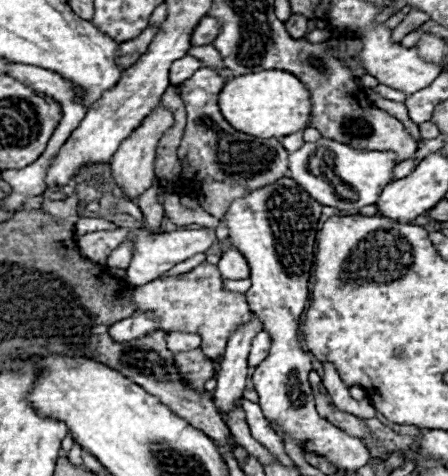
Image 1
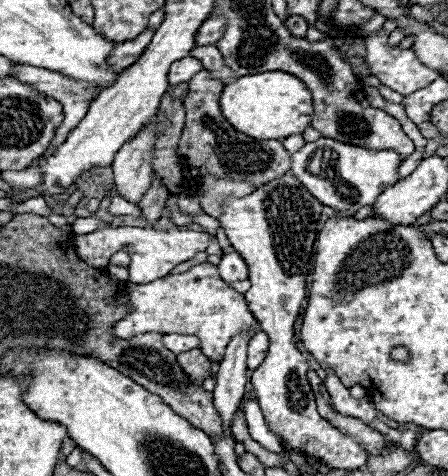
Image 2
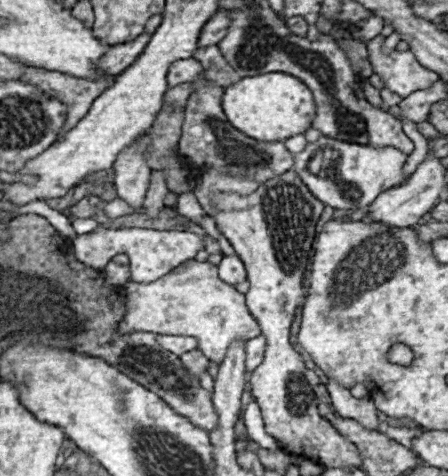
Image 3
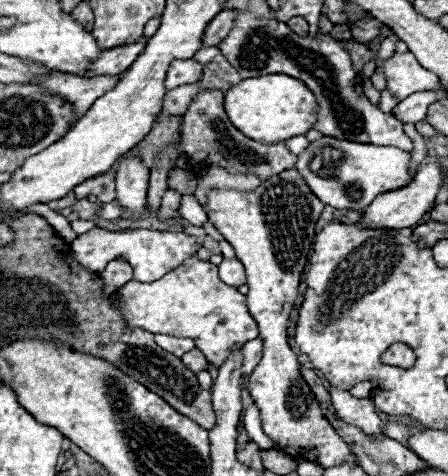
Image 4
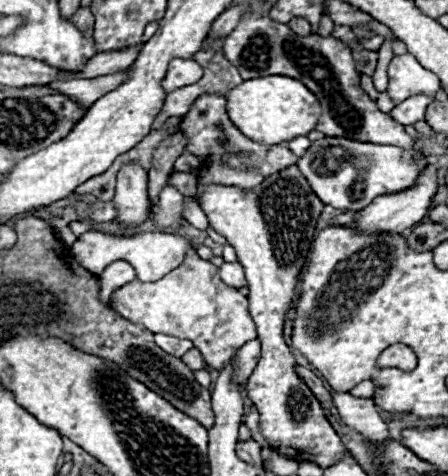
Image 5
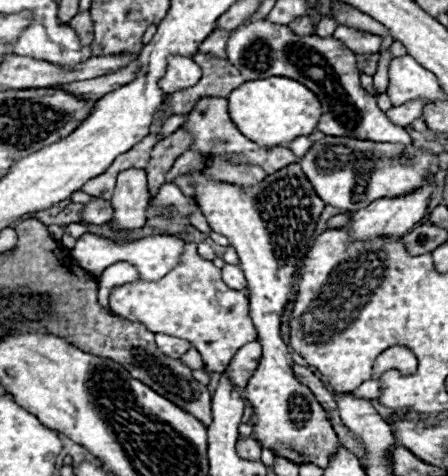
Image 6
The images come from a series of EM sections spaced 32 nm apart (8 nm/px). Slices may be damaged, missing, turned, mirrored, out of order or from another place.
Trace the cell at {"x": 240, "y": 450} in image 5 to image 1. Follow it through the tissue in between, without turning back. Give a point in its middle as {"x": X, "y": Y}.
{"x": 252, "y": 468}

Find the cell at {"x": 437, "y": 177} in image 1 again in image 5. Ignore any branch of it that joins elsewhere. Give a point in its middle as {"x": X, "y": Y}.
{"x": 395, "y": 213}

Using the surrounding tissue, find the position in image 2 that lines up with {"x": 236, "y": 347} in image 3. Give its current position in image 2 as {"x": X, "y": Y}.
{"x": 236, "y": 347}

